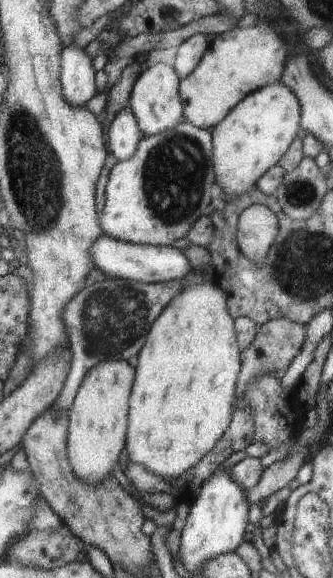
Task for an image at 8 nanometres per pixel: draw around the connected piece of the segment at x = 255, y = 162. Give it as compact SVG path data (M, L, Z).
M282 81L269 84L243 97L223 120L214 126L212 133L213 170L216 189L220 193L239 196L256 186L257 180L278 164L299 132L301 106Z

